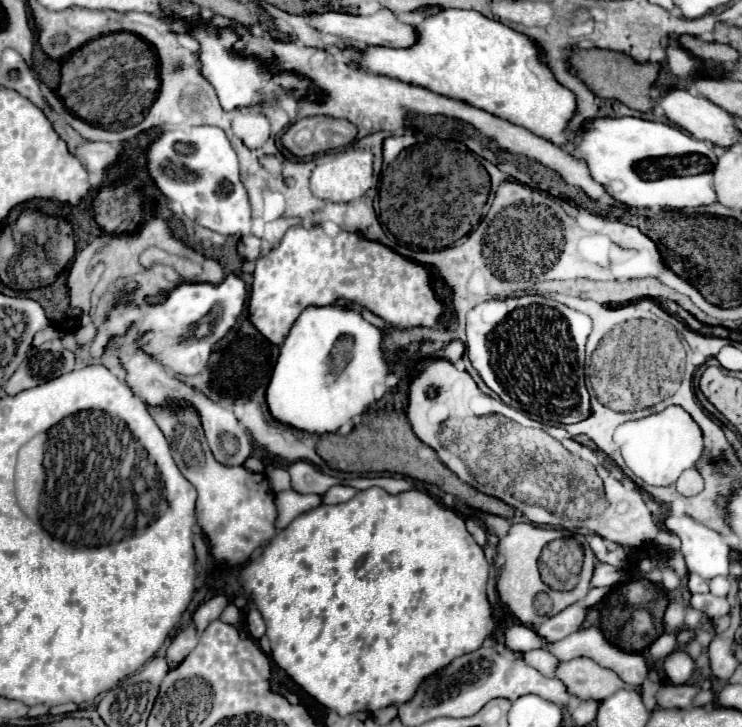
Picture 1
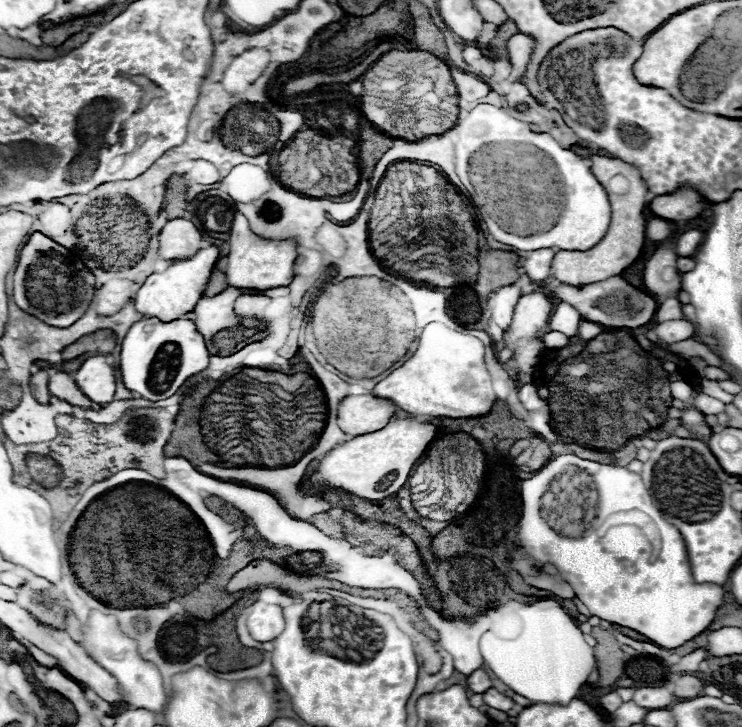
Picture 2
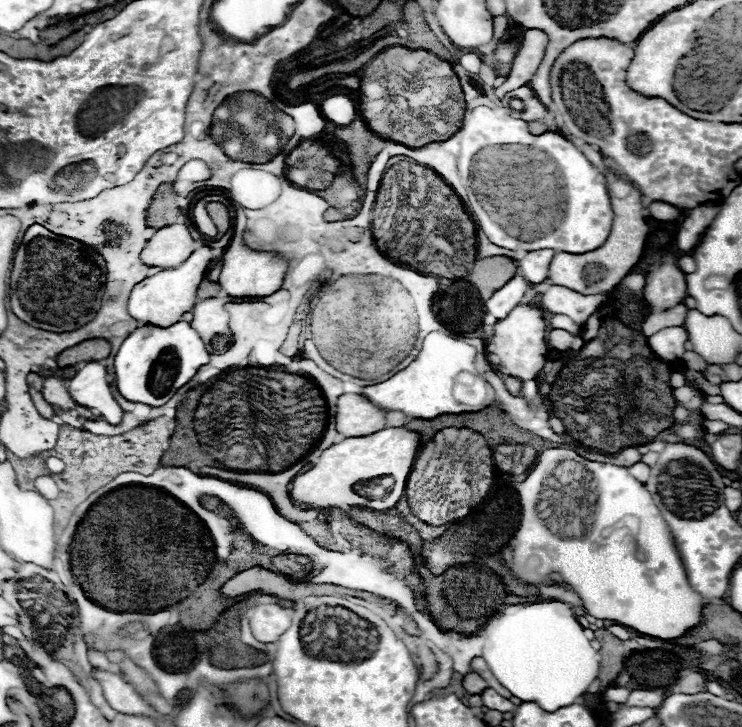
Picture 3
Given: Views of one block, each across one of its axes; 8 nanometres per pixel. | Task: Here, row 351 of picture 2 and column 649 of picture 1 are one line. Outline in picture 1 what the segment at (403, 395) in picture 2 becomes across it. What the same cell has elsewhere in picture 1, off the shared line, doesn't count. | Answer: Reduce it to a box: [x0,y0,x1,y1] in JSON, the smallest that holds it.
[614,406,704,486]

